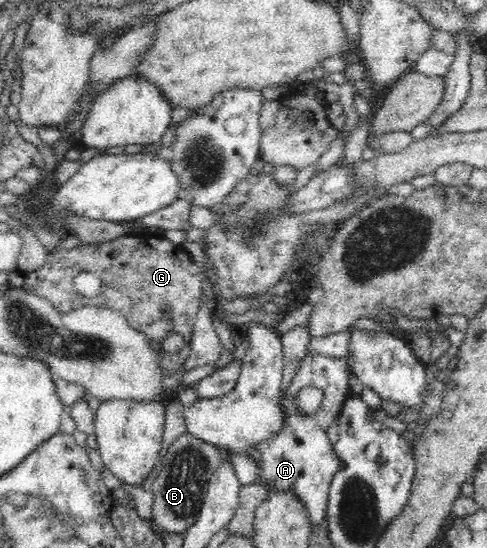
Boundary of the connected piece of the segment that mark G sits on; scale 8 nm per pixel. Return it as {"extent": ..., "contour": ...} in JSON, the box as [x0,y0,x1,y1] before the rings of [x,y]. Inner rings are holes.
{"extent":[22,230,204,376],"contour":[[[151,230],[96,245],[80,243],[71,249],[48,253],[42,267],[24,276],[22,288],[46,299],[60,313],[68,313],[85,305],[118,310],[132,328],[145,333],[149,346],[160,353],[161,374],[168,376],[178,373],[189,356],[191,335],[200,311],[204,278],[204,272],[196,265],[190,252]],[[90,270],[100,277],[103,286],[100,296],[94,298],[80,295],[72,281],[78,273]],[[168,331],[180,333],[185,340],[183,350],[169,356],[162,350],[162,340]]]}

